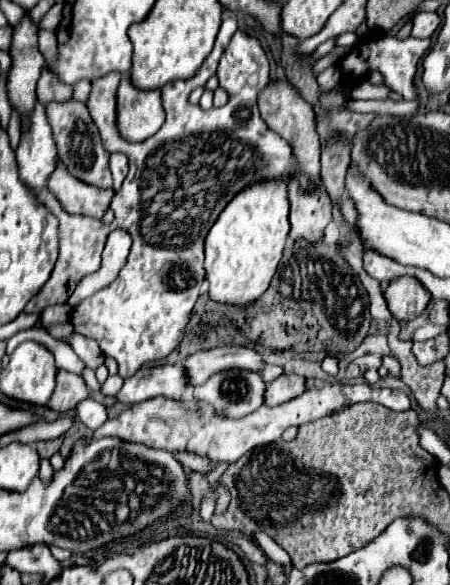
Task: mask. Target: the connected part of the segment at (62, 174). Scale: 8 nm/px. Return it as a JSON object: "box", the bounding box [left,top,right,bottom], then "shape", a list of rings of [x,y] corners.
{"box":[48,157,114,219],"shape":[[[56,157],[56,169],[52,171],[52,177],[48,177],[48,189],[60,199],[68,213],[82,213],[96,219],[106,213],[114,195],[112,189],[92,187],[78,177],[70,177],[68,169],[60,165],[60,157]]]}

